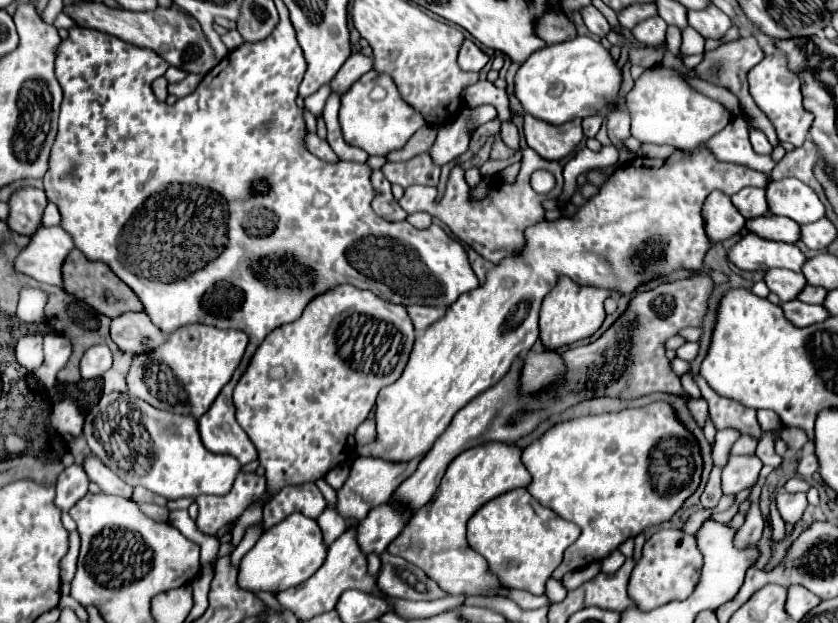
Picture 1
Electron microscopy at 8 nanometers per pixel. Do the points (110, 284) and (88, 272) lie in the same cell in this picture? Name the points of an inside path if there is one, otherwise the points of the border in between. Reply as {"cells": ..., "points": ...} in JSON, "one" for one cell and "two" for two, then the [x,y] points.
{"cells":"one","points":[[99,280]]}

